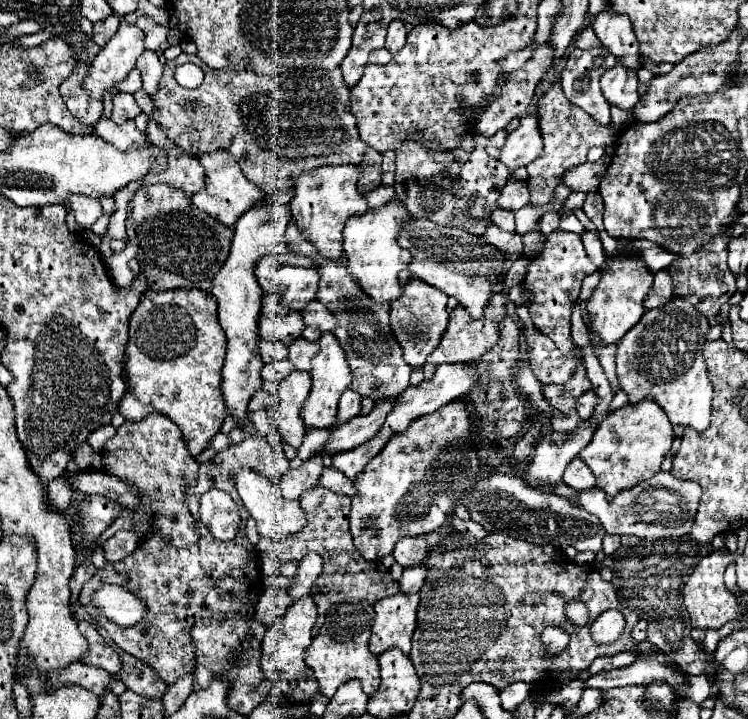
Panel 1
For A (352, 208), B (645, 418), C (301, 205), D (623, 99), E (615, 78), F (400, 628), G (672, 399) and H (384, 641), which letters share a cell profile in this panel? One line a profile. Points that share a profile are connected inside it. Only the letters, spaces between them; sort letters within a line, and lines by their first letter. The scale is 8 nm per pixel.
A C
B
D E
F H
G

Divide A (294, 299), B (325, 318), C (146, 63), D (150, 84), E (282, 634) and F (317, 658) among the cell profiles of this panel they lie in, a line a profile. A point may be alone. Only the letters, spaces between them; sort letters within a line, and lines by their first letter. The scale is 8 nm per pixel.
A
B
C D
E
F

